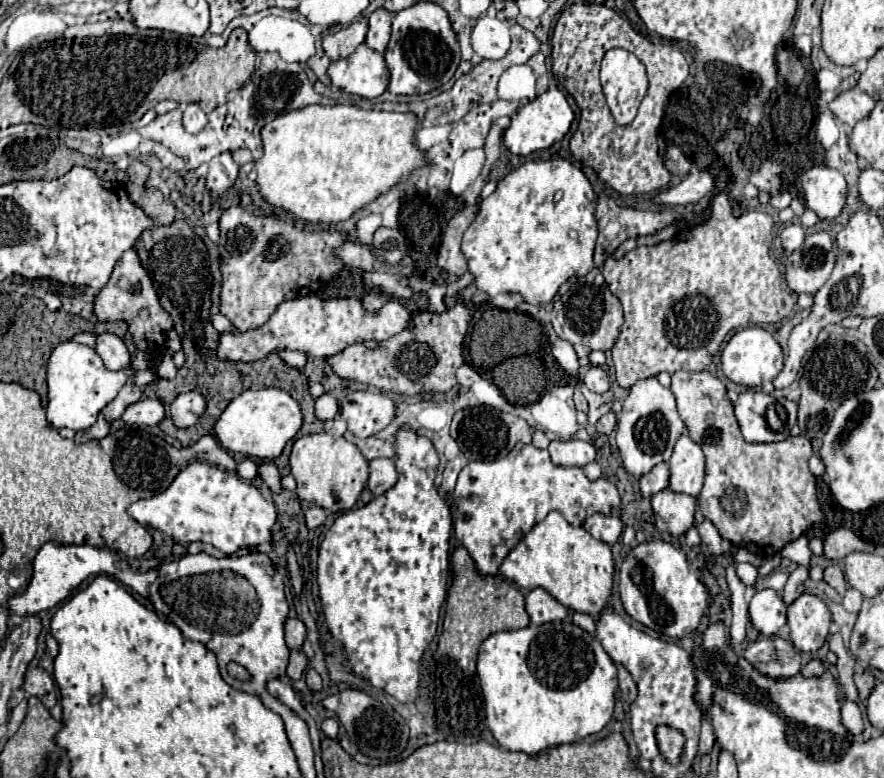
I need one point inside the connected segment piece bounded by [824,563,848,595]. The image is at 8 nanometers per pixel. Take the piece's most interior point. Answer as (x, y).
(833, 574)

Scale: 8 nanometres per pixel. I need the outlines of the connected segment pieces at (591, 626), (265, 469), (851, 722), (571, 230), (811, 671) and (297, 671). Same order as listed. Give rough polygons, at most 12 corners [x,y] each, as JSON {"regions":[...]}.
{"regions":[[[574,613],[572,621],[588,633],[596,631],[590,615]],[[274,463],[258,465],[258,475],[274,493],[282,491]],[[842,703],[842,723],[852,735],[862,735],[860,707]],[[566,159],[482,199],[462,253],[490,297],[546,305],[592,267],[596,195]],[[812,659],[802,667],[804,675],[822,675],[826,663]],[[302,651],[290,653],[288,677],[292,681],[304,675],[308,659]]]}

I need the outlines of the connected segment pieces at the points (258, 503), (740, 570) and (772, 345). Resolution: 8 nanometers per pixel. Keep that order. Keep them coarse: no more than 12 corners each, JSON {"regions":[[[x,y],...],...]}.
{"regions":[[[192,461],[128,515],[182,545],[272,551],[274,505]],[[752,563],[736,565],[736,575],[746,587],[758,579],[758,569]],[[762,327],[734,333],[722,373],[760,387],[782,371],[784,353]]]}

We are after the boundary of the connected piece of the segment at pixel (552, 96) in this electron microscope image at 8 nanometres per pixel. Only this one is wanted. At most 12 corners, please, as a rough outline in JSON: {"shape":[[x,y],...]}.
{"shape":[[550,87],[520,107],[504,131],[514,155],[562,141],[574,113]]}

